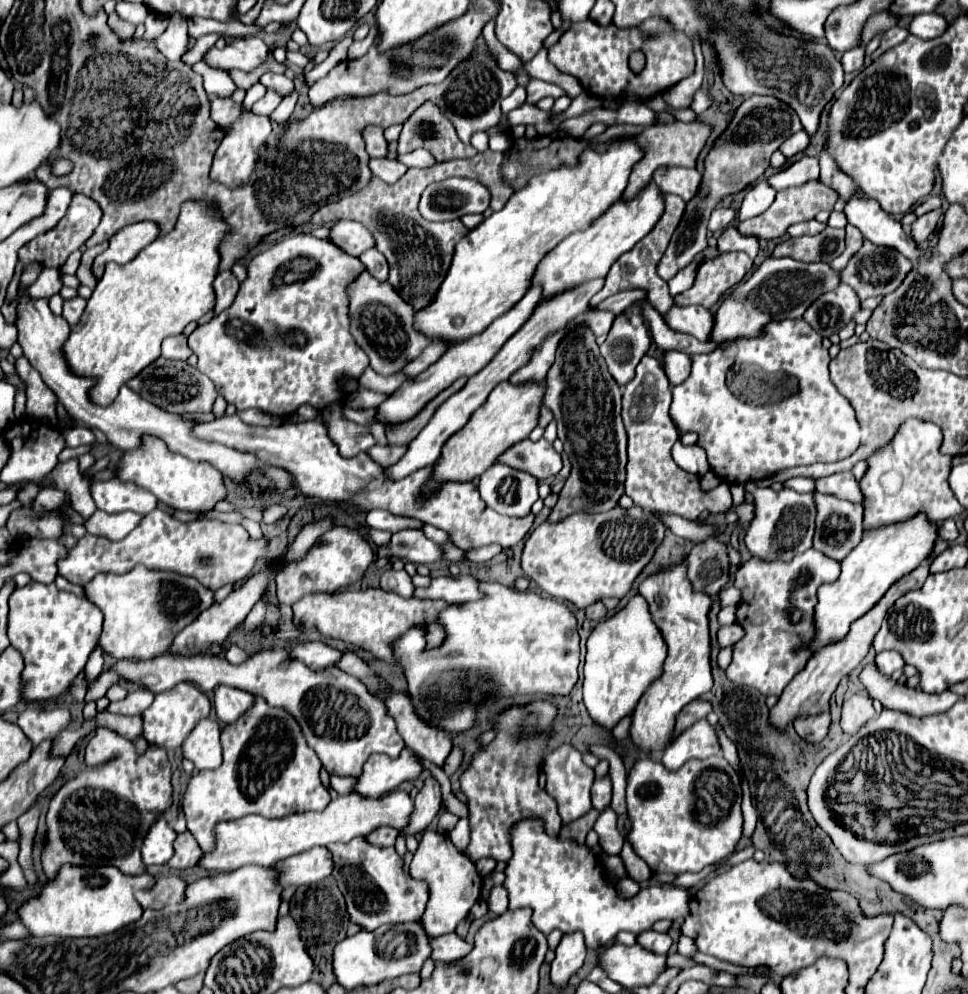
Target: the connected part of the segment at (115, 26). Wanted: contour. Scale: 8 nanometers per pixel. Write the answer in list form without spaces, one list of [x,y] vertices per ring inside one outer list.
[[[117,13],[109,15],[109,27],[117,33],[117,37],[121,37],[121,41],[127,41],[127,39],[133,37],[133,33],[135,33],[135,27],[133,27],[131,23],[127,23],[127,21],[121,21],[121,19],[117,17]]]

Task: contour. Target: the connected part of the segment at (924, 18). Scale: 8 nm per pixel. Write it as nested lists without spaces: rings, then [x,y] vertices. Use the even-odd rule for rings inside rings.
[[[921,13],[911,21],[909,33],[917,35],[917,37],[923,37],[923,39],[931,39],[931,37],[941,35],[947,27],[949,27],[949,23],[943,15],[939,15],[939,13]]]

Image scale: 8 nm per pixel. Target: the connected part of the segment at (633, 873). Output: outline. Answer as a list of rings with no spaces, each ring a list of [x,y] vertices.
[[[625,838],[620,855],[625,863],[629,877],[637,882],[645,881],[651,877],[652,872],[648,865],[636,855],[627,838]]]

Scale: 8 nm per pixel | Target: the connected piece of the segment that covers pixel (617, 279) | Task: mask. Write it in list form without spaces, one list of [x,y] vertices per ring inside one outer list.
[[[669,193],[665,195],[665,213],[657,221],[657,225],[649,231],[647,237],[643,237],[633,249],[629,249],[629,253],[623,253],[621,261],[613,263],[613,269],[609,269],[609,273],[605,277],[603,289],[597,295],[593,295],[591,305],[597,305],[603,299],[607,299],[609,295],[619,293],[623,289],[645,289],[647,291],[647,299],[653,305],[653,309],[657,309],[657,313],[665,317],[665,313],[669,311],[669,305],[673,305],[673,297],[669,295],[667,281],[657,275],[657,265],[659,265],[659,261],[661,261],[661,257],[663,257],[665,249],[667,249],[667,243],[669,243],[669,239],[671,239],[679,219],[681,219],[681,215],[683,215],[683,209],[685,209],[685,201],[681,201],[681,197],[669,195]]]

